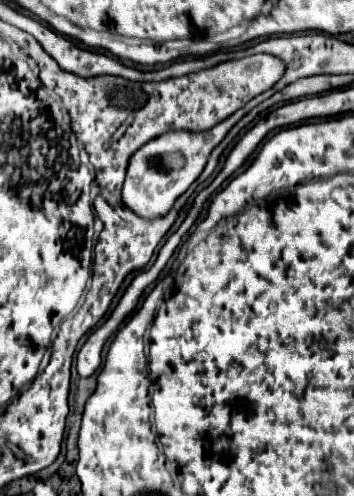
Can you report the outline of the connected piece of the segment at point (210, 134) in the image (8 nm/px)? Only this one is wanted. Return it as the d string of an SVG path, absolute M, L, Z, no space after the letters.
M233 116L223 120L207 132L192 133L186 130L169 130L165 136L151 140L139 152L133 154L127 168L127 178L123 184L123 204L145 220L155 220L165 216L175 200L199 178L203 172L211 150L227 136L233 128Z

